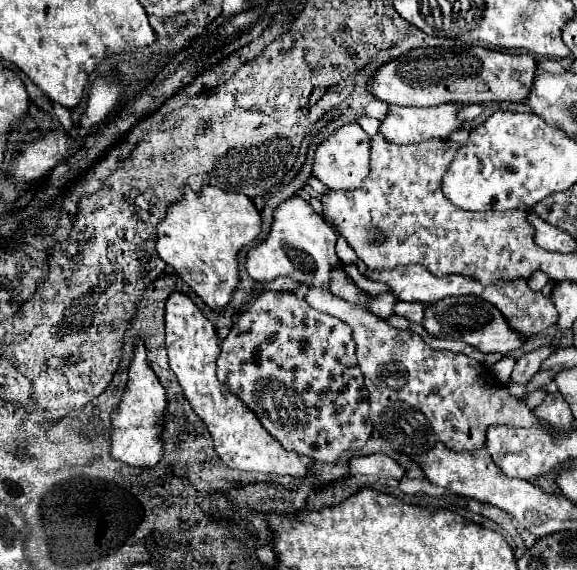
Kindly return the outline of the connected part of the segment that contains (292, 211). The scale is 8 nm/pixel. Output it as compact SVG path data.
M291 197L277 207L269 237L247 253L247 273L259 283L269 283L277 277L289 277L305 283L307 287L329 291L331 273L345 271L345 263L335 253L335 243L337 237L333 229L313 211L311 203L303 197Z

